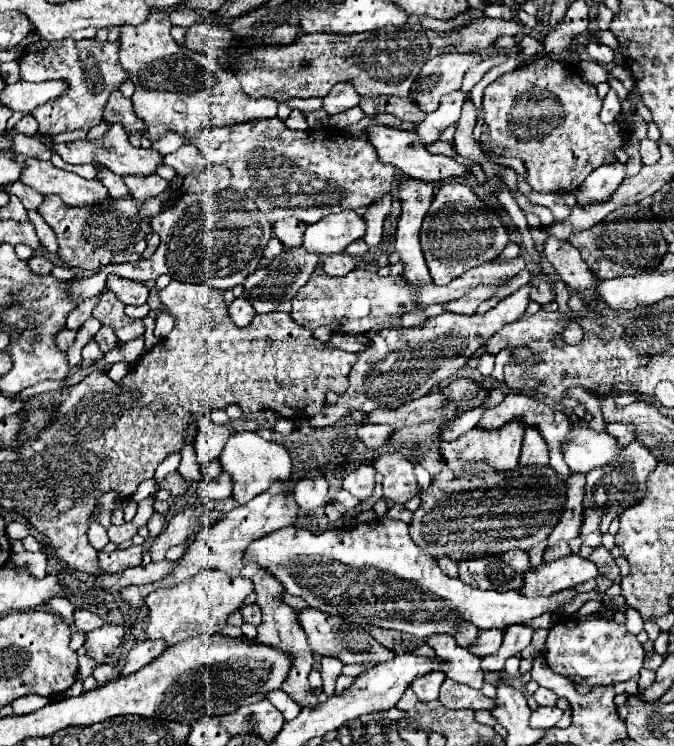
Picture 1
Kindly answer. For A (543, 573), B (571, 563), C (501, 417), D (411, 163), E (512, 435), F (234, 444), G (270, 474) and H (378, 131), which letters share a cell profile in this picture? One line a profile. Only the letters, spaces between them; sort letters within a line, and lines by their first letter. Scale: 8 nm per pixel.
A B
C
D H
E
F G

